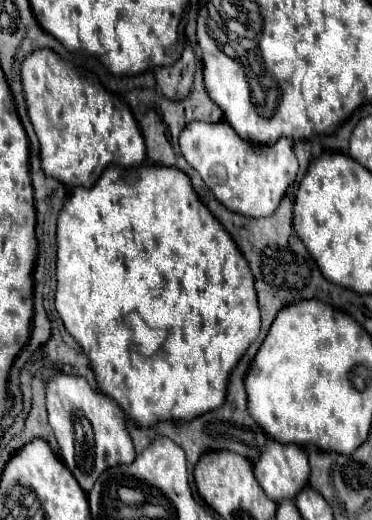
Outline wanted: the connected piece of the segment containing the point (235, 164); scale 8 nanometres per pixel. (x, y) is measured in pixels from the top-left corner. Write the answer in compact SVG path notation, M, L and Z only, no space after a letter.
M192 121L180 133L180 151L190 167L194 167L216 199L234 213L246 217L268 217L278 207L286 189L294 183L298 161L292 149L292 139L278 139L274 145L260 145L240 139L226 123Z

